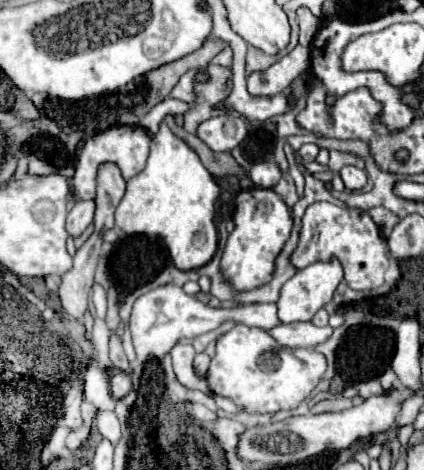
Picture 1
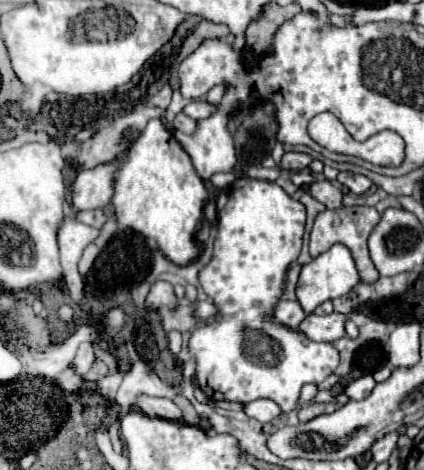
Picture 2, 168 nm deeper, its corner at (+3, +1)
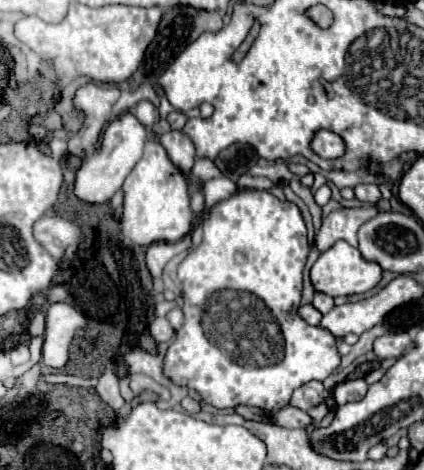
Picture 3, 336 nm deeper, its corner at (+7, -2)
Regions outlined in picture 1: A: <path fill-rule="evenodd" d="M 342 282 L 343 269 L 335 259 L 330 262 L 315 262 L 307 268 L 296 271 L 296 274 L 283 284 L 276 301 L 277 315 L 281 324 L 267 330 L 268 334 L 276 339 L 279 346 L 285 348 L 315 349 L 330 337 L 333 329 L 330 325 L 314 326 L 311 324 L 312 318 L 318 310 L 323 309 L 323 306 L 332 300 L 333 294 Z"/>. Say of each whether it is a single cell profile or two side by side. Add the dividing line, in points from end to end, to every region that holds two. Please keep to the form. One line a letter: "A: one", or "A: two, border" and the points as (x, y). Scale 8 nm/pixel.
A: two, border (310, 322), (293, 321), (291, 323), (281, 323)

